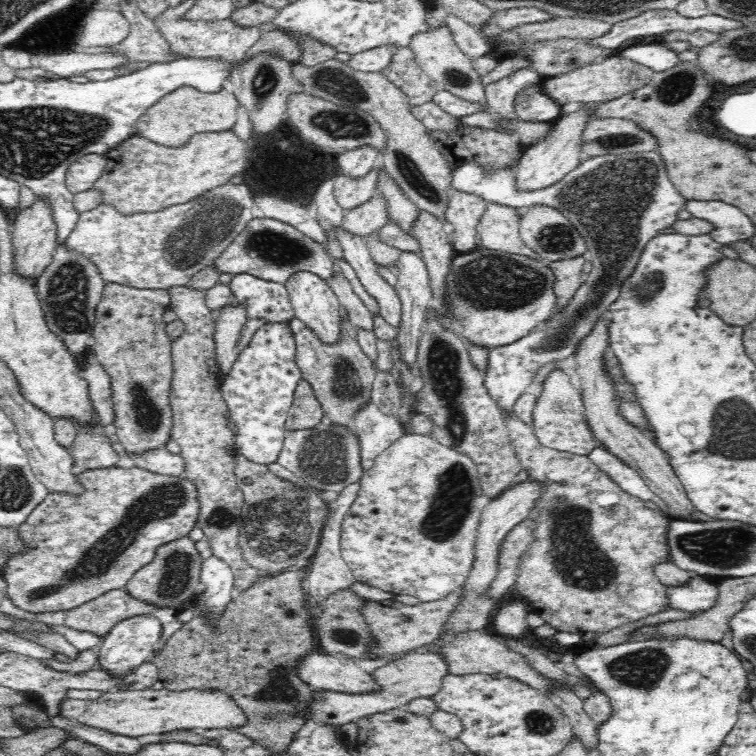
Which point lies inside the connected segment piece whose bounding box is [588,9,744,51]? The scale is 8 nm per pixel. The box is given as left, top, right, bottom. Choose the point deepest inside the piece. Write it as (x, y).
(653, 24)

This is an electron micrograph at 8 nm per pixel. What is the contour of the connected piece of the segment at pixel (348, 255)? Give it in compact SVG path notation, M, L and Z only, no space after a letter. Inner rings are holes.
M342 226L333 228L333 236L337 236L343 250L343 258L354 267L360 284L377 300L379 314L388 324L396 329L400 328L401 300L395 287L390 286L378 272L366 242Z

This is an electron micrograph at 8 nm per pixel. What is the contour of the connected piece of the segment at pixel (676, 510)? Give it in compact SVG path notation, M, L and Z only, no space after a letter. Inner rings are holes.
M607 315L600 318L594 324L592 332L578 344L578 350L574 354L576 361L576 372L574 374L578 374L578 380L580 380L585 420L602 446L614 456L622 459L628 466L634 467L651 488L651 491L666 502L675 517L692 521L692 514L696 512L696 508L688 499L685 488L682 488L682 483L676 476L673 466L669 464L668 456L664 454L664 451L654 442L650 435L638 430L619 413L617 394L615 394L613 382L611 382L609 374L605 372L605 364L603 364L606 360L606 354L611 354L609 332L607 331L608 324L610 322Z

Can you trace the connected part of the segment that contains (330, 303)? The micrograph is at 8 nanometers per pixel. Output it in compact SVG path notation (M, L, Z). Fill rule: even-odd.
M296 271L285 282L295 318L312 329L324 343L334 344L341 337L343 310L331 286L321 276L310 271Z

